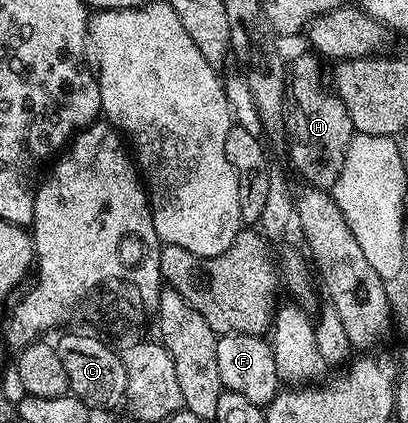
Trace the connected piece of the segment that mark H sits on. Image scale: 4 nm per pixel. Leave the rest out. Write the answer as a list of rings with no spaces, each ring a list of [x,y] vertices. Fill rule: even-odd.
[[[310,51],[289,64],[289,84],[285,96],[284,127],[290,161],[311,188],[327,189],[341,173],[350,139],[355,136],[353,121],[345,105],[327,86],[322,87],[321,60]]]

